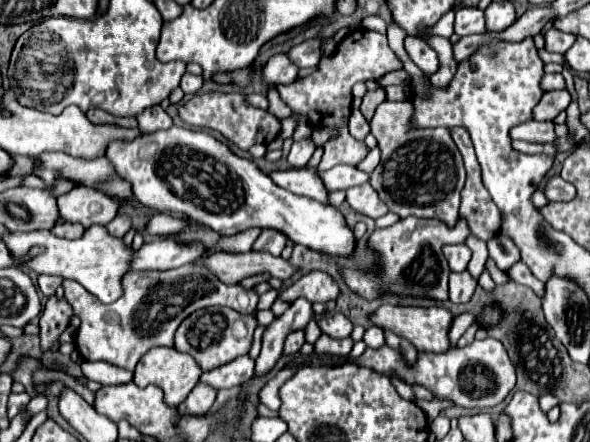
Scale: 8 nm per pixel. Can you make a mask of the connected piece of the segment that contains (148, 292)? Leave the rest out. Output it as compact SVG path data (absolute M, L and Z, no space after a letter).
M189 263L171 271L147 271L145 275L129 273L123 281L125 293L111 305L103 305L85 291L77 281L63 281L65 299L71 303L75 315L81 319L75 335L75 347L85 361L105 361L121 369L133 371L139 359L153 347L173 347L177 325L189 313L211 307L227 305L239 313L253 313L259 301L255 289L245 289L239 283L227 285L209 271L205 263Z

